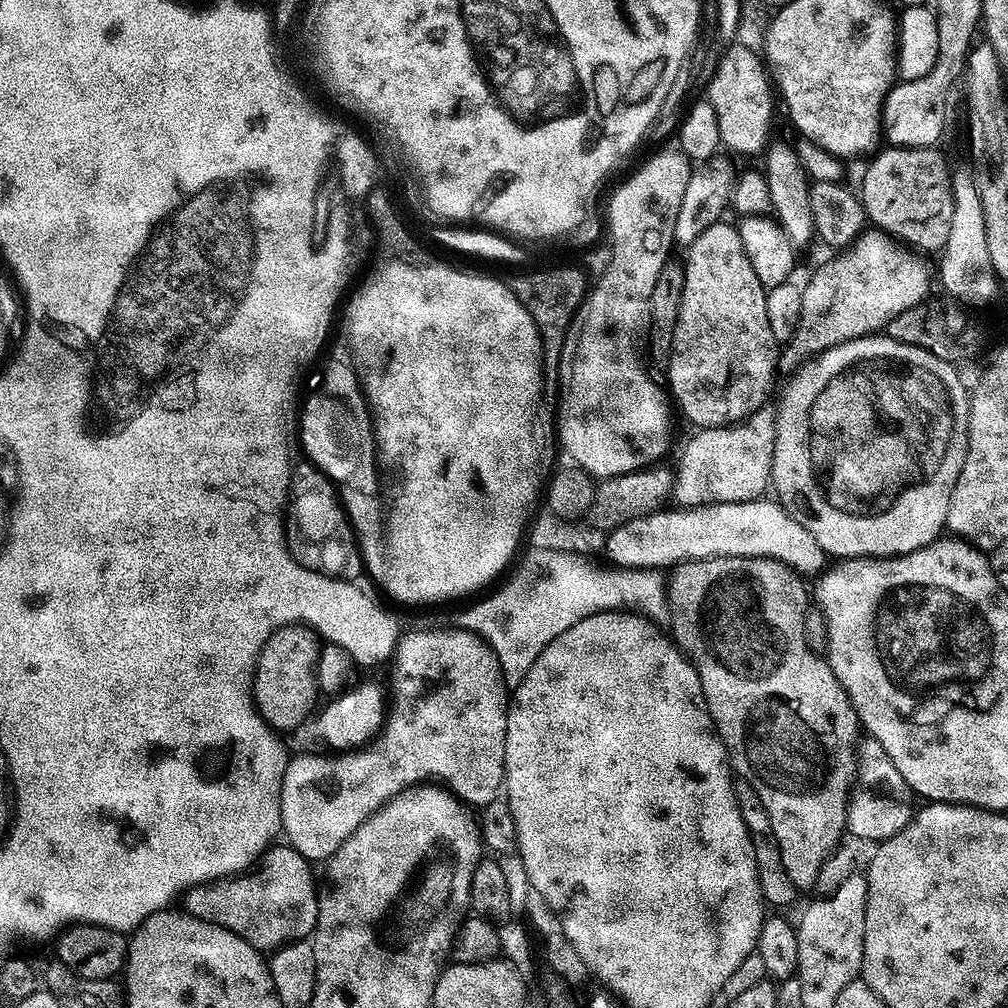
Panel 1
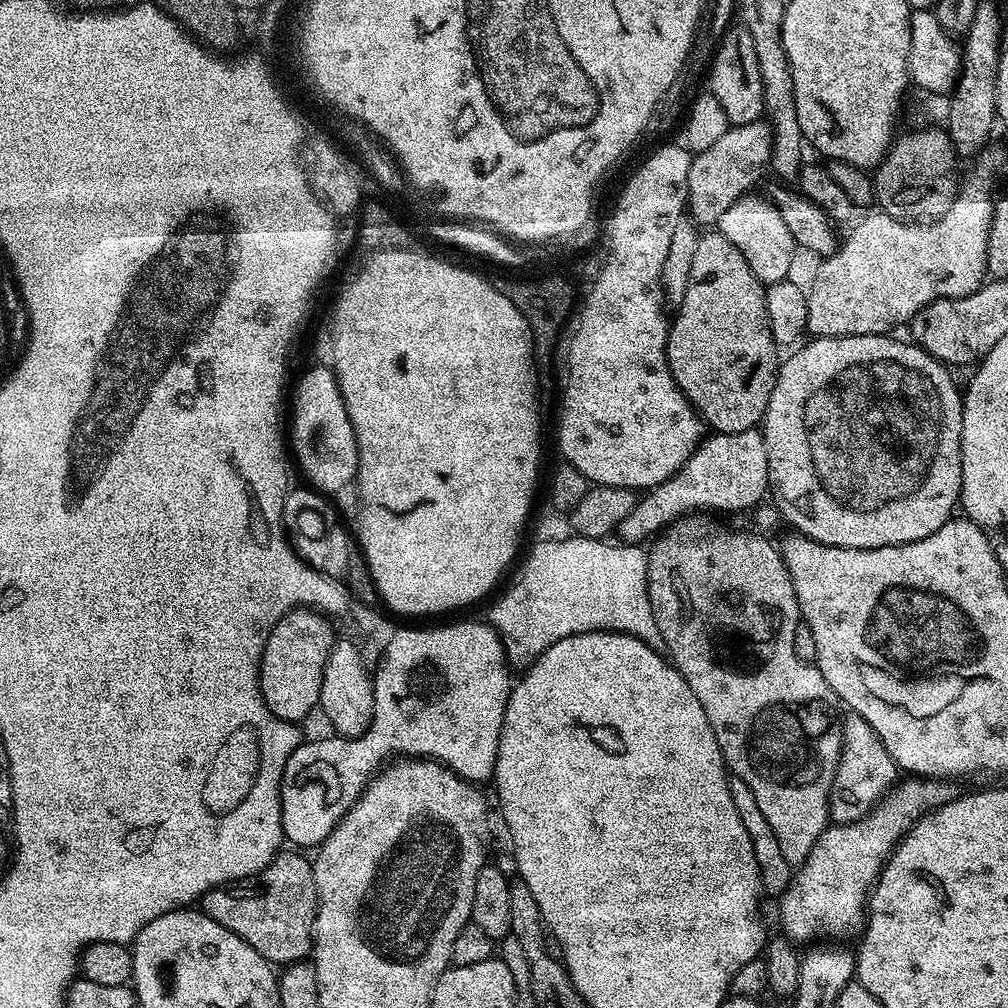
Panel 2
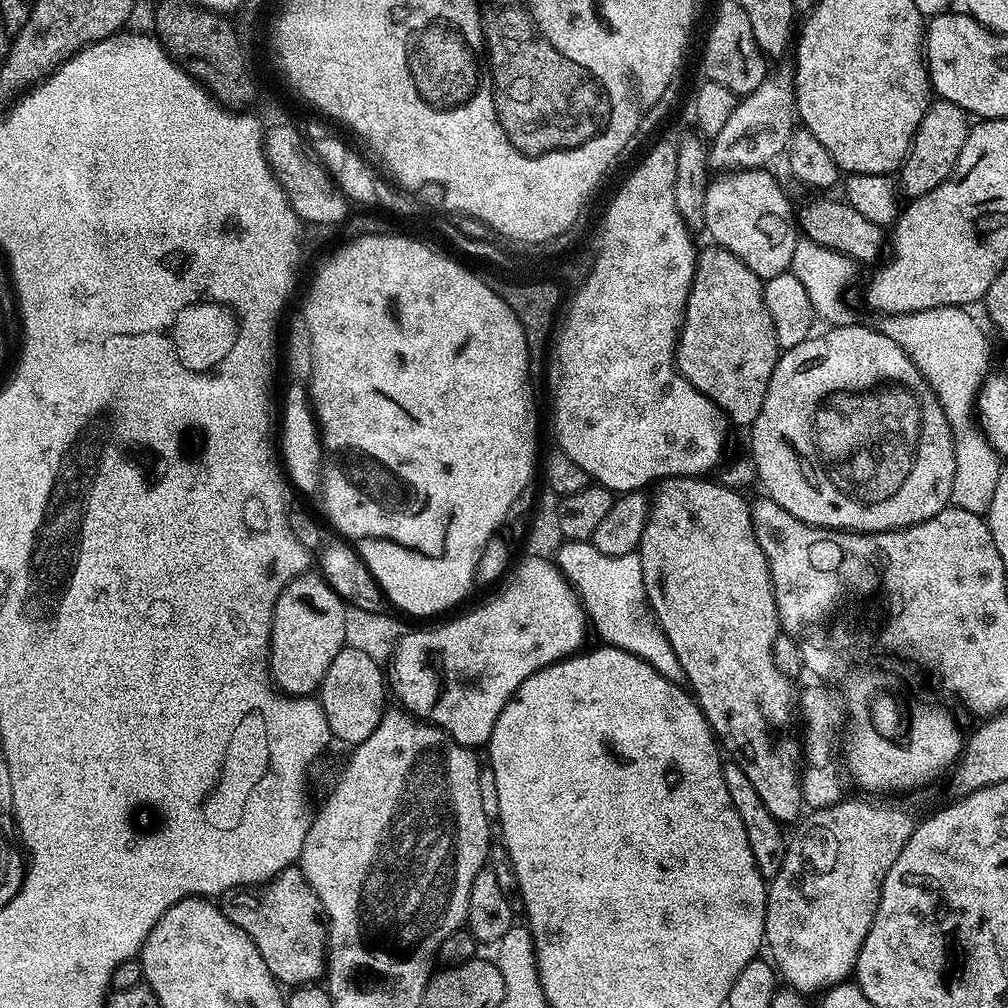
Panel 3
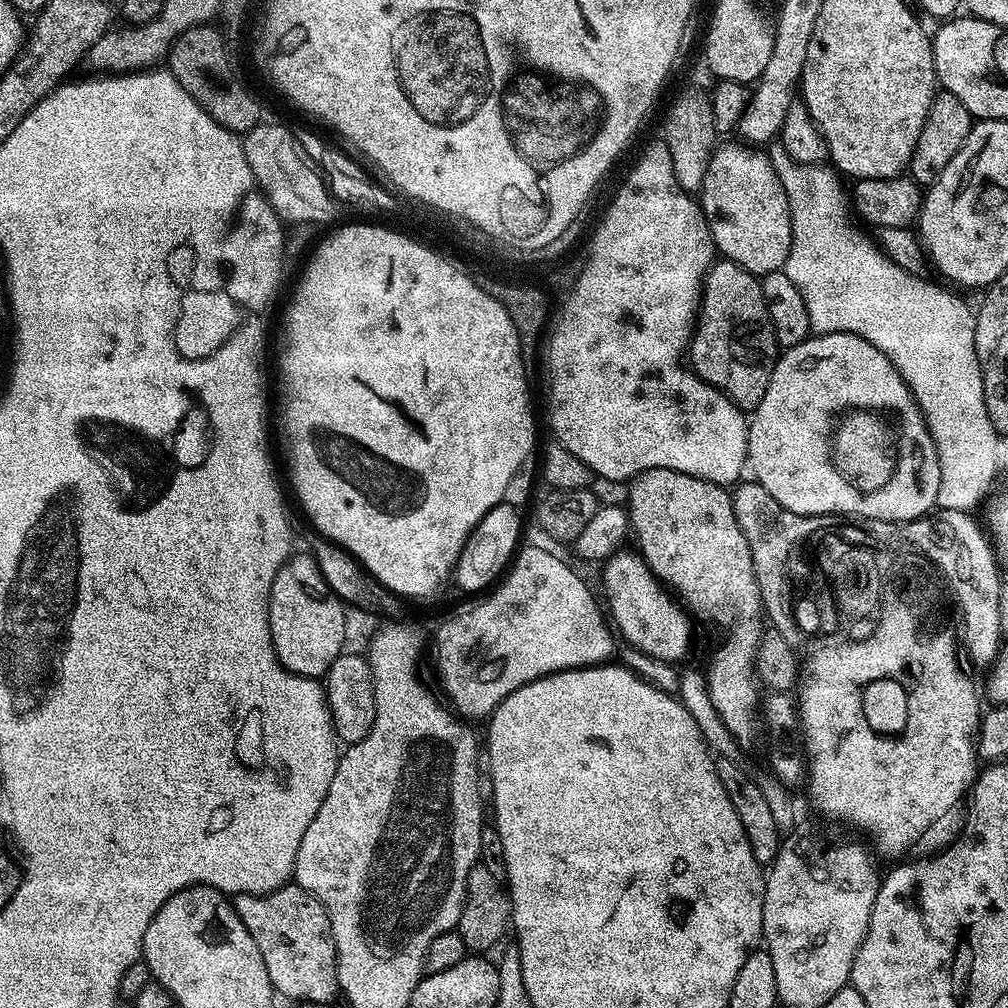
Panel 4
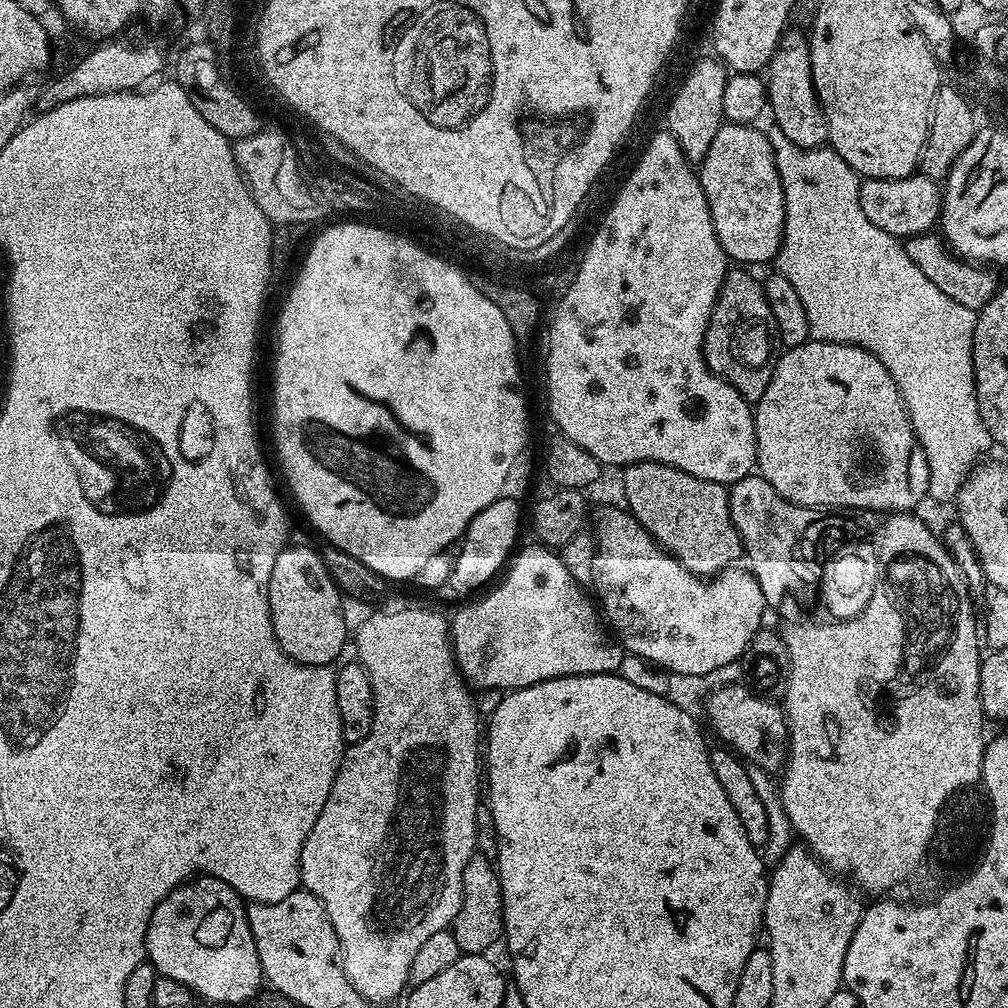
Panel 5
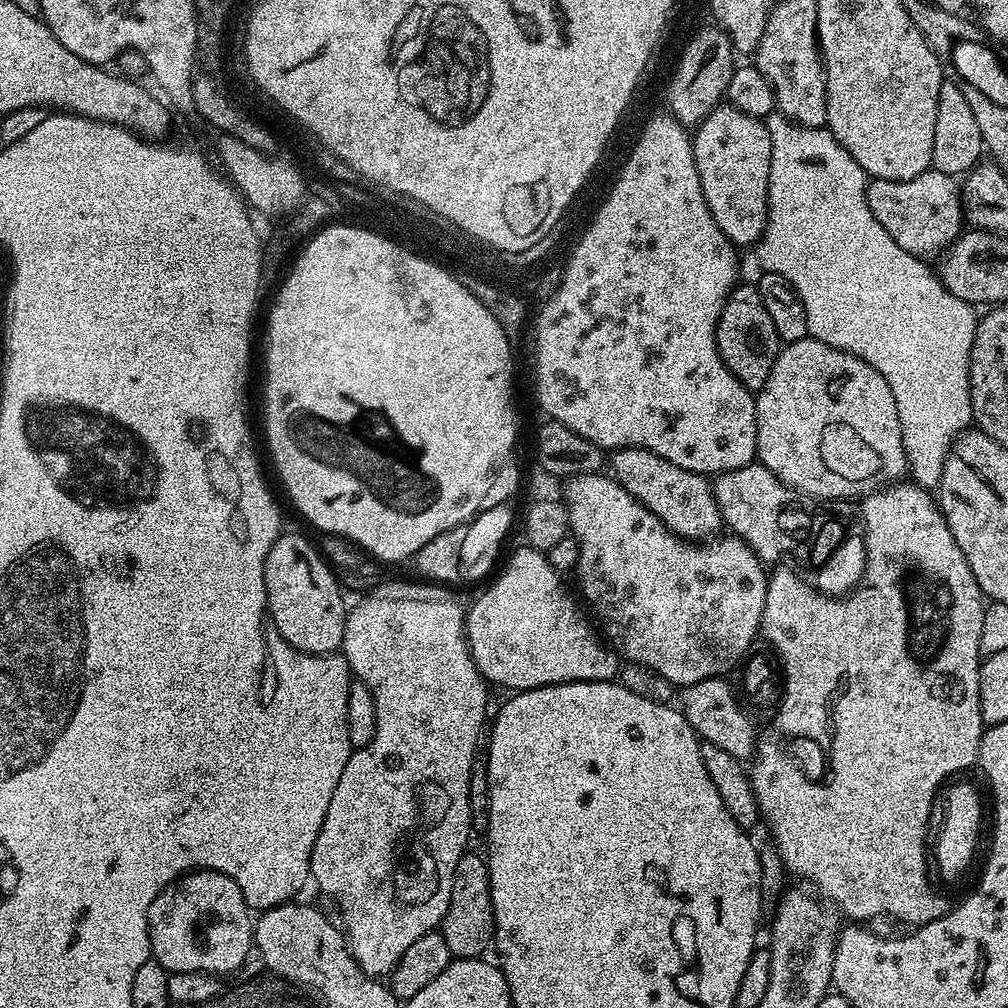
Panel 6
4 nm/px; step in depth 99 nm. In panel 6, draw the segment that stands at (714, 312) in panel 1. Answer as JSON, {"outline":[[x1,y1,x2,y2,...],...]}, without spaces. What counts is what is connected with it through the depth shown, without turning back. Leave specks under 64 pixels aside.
{"outline":[[744,282,737,283,728,293,722,306,722,314,716,323,716,349,722,362,732,373,755,394,770,378,770,370,778,358,782,342,778,338,778,330,774,330,774,322,762,306,759,287,752,288]]}

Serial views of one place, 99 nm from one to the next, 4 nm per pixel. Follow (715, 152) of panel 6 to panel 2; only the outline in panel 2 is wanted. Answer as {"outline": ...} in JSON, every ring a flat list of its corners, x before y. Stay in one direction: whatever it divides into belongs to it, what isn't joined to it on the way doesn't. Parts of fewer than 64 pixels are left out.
{"outline":[[749,194,741,196,739,200,734,201,728,210,722,214,718,222,718,230,746,258,750,270,759,278,761,284,777,284,783,280,789,279,792,268,792,259,798,255,798,247,794,238,790,234,789,227,782,220,782,214,779,213,775,205,768,198]]}

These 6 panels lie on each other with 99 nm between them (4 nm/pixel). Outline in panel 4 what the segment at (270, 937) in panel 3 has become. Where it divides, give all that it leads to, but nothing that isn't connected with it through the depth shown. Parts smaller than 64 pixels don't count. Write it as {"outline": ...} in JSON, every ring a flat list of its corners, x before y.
{"outline":[[289,882,283,888,275,888,263,896,239,893,235,897,234,907,242,926,250,930,258,951,262,953,262,962,266,962,266,974,270,974,273,989,281,997,289,996,292,1000,316,1000,324,996,328,988,335,989,336,982,336,943,332,937,332,927,324,903,314,898,295,882]]}

